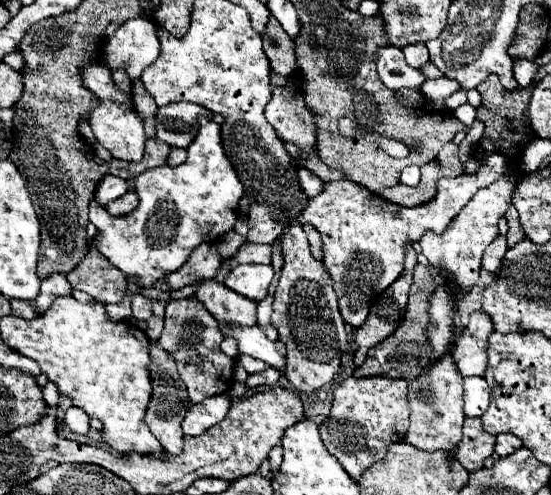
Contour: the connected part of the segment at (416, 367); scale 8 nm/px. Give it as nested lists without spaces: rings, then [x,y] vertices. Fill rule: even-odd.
[[[416,265],[414,283],[410,287],[408,305],[406,305],[402,325],[392,333],[392,337],[386,337],[378,345],[378,349],[374,345],[368,351],[366,361],[360,367],[356,367],[356,371],[354,371],[356,377],[384,375],[384,377],[402,377],[406,381],[412,381],[422,373],[422,369],[428,365],[428,357],[430,357],[430,343],[424,337],[424,329],[426,329],[426,321],[428,321],[428,295],[430,295],[430,289],[434,289],[434,283],[436,281],[434,281],[430,269],[422,267],[422,265]]]

